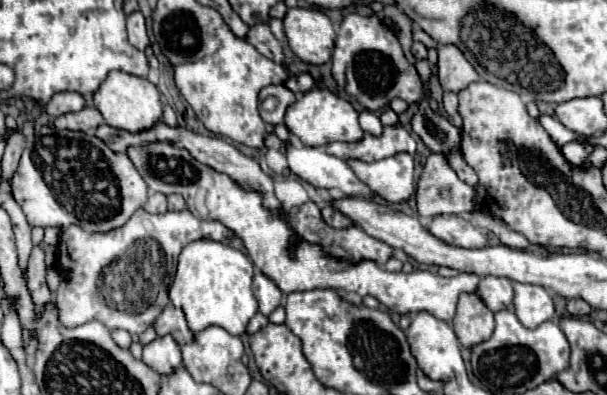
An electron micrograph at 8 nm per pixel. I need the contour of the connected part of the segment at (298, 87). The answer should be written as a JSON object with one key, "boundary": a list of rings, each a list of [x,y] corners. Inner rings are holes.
{"boundary":[[[310,74],[290,76],[290,78],[284,82],[284,86],[286,86],[288,90],[292,90],[294,94],[304,94],[304,92],[308,92],[308,90],[314,86],[314,78],[312,78]]]}

